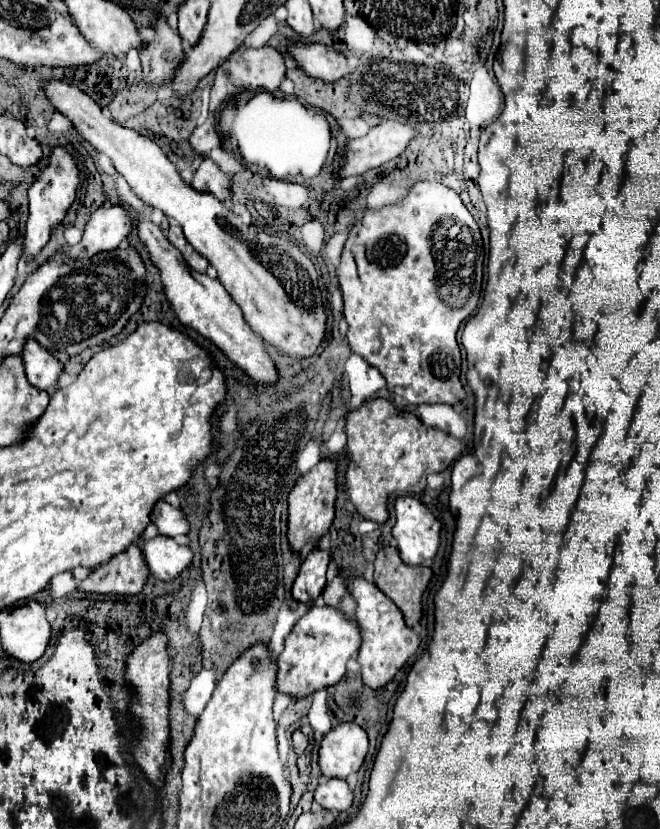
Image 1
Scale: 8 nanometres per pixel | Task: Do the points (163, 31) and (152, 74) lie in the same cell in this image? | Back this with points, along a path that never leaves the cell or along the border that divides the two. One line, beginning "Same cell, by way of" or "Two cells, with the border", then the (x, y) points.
Same cell, by way of (153, 74)

